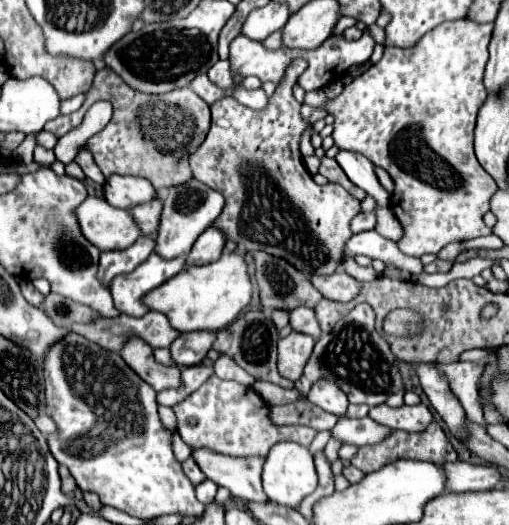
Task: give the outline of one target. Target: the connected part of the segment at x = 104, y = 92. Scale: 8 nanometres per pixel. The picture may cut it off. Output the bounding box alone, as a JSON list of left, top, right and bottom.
[46,69,210,189]

